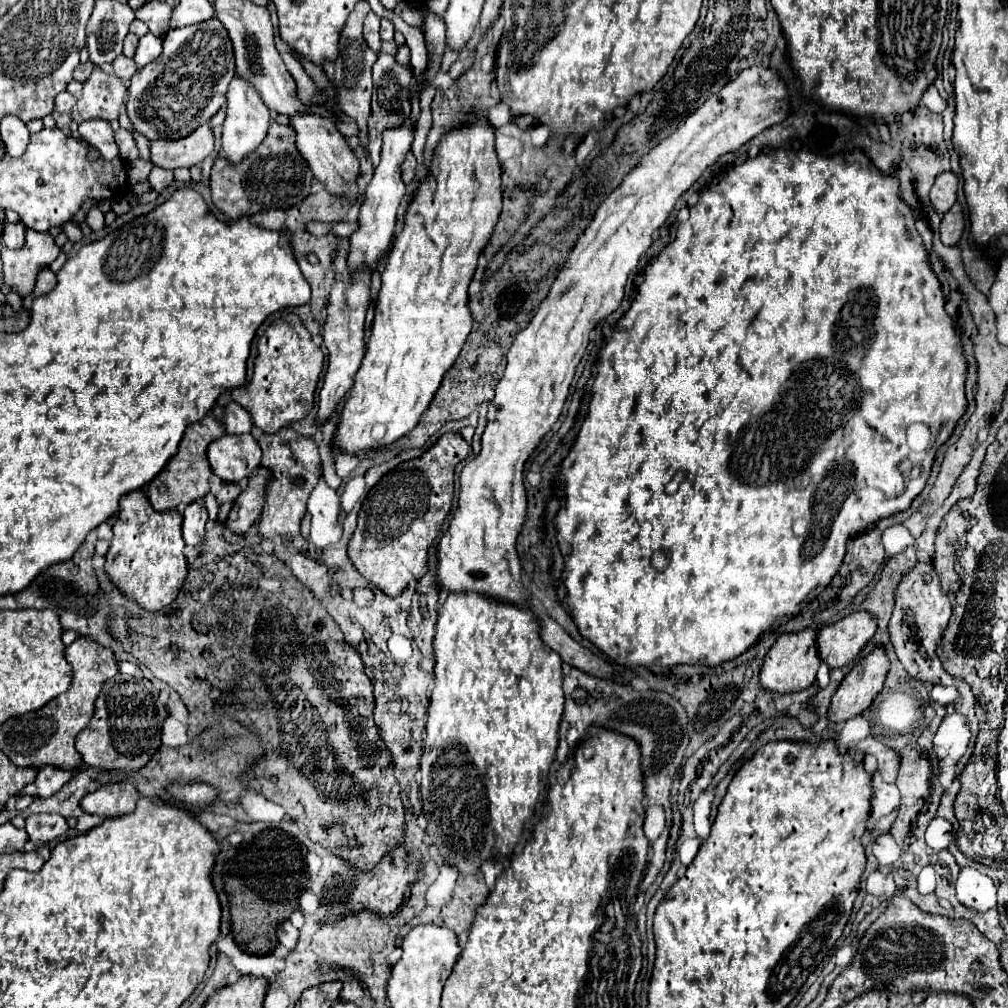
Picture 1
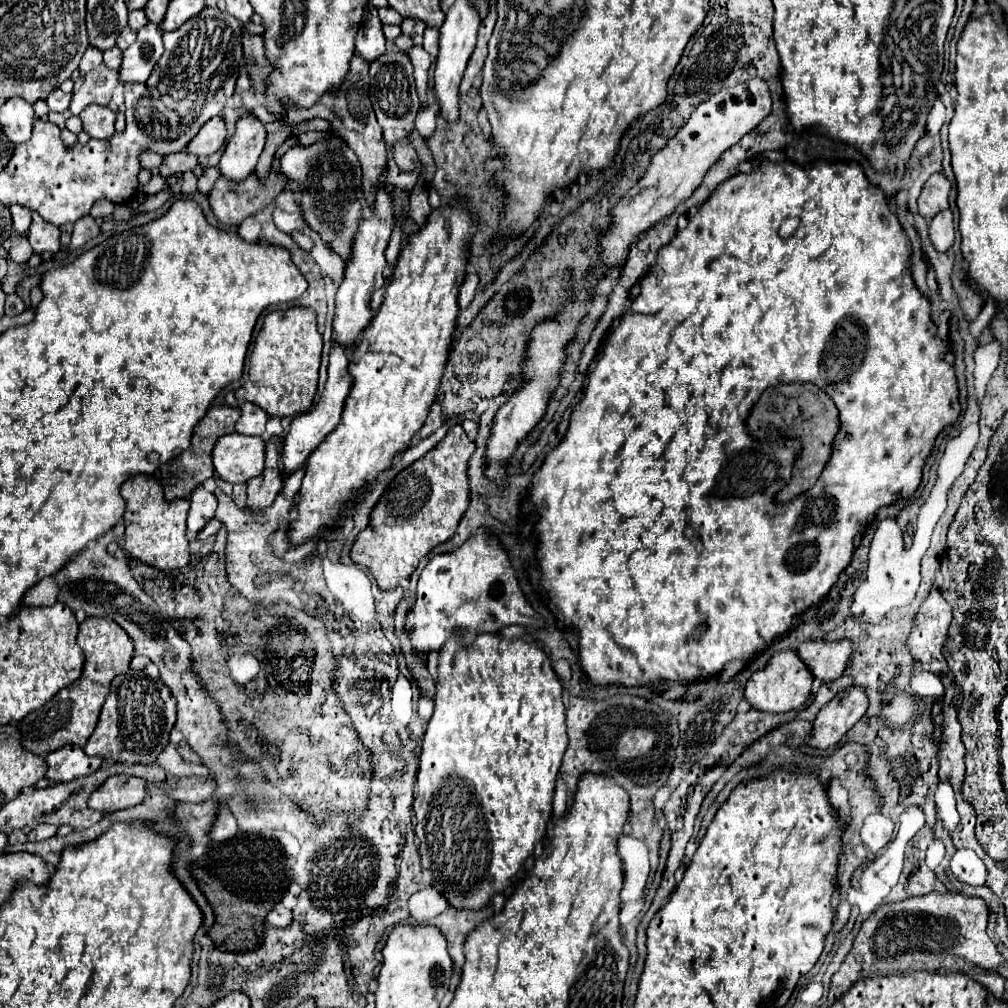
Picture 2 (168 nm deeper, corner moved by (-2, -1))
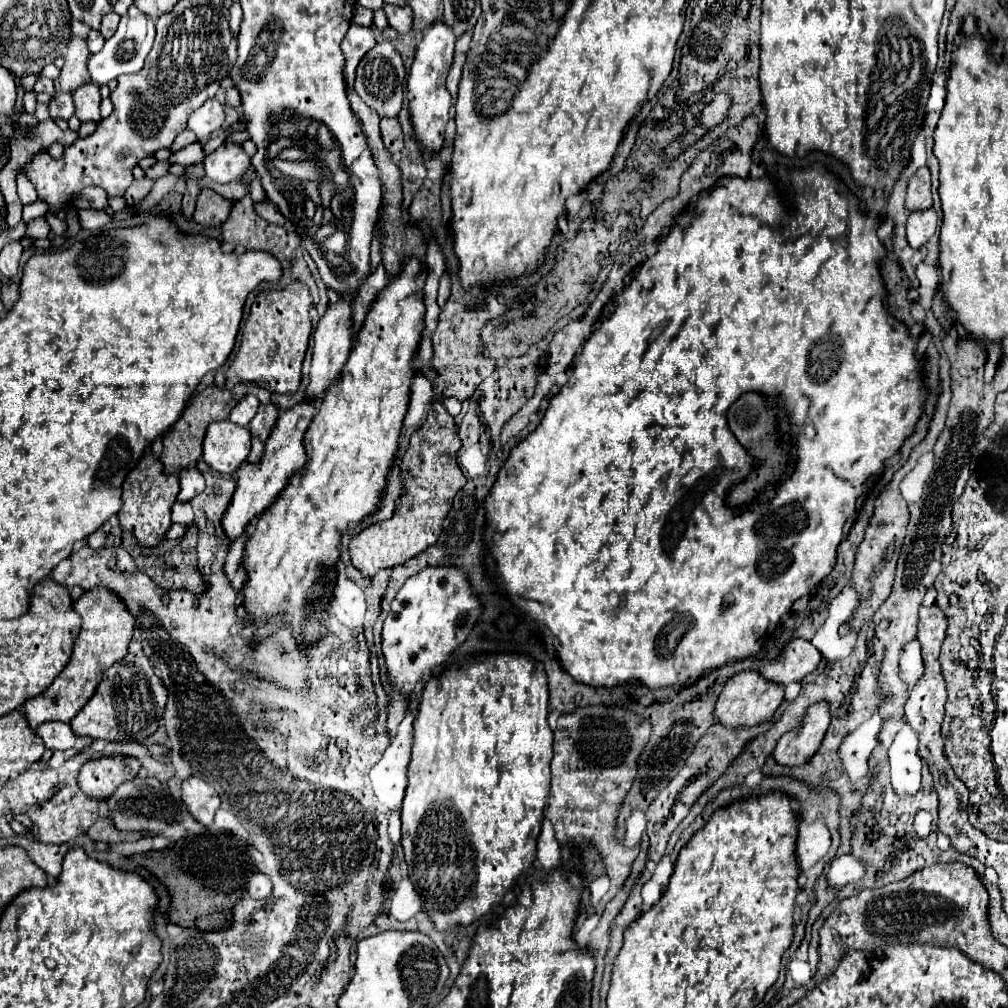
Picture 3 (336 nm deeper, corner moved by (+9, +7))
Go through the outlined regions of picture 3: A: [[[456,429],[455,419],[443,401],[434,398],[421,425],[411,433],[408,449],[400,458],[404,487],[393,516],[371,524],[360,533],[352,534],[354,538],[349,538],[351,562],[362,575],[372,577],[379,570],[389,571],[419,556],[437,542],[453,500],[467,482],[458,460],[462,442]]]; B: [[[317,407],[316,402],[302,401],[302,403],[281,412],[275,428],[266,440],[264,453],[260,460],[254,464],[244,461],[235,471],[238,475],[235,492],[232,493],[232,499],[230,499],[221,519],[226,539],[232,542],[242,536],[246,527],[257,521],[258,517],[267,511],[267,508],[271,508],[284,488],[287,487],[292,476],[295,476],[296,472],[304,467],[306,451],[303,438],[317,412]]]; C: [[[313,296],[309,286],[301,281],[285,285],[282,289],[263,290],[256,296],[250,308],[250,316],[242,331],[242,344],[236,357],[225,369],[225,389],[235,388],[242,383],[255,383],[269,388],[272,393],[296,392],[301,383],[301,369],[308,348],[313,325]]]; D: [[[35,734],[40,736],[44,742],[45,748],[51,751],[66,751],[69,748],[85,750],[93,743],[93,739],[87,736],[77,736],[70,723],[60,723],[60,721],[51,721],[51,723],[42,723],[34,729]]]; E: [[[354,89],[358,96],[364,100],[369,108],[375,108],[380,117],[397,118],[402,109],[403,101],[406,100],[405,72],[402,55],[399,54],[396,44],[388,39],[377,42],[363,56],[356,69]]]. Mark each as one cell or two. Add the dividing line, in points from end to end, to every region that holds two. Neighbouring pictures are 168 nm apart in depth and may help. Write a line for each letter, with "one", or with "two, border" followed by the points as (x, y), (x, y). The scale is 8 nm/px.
A: one
B: one
C: one
D: one
E: one

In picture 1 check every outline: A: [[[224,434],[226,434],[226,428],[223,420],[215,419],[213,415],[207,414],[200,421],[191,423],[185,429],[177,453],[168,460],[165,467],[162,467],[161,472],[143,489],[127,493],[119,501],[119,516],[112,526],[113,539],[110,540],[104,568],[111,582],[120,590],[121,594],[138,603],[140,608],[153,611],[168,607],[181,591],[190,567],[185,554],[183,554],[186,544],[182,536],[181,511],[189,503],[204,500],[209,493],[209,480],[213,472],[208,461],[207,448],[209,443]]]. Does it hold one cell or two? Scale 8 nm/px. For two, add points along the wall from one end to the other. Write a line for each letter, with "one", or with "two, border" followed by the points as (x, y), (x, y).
A: two, border (142, 489), (145, 491), (148, 501), (156, 510), (175, 508), (180, 511)

